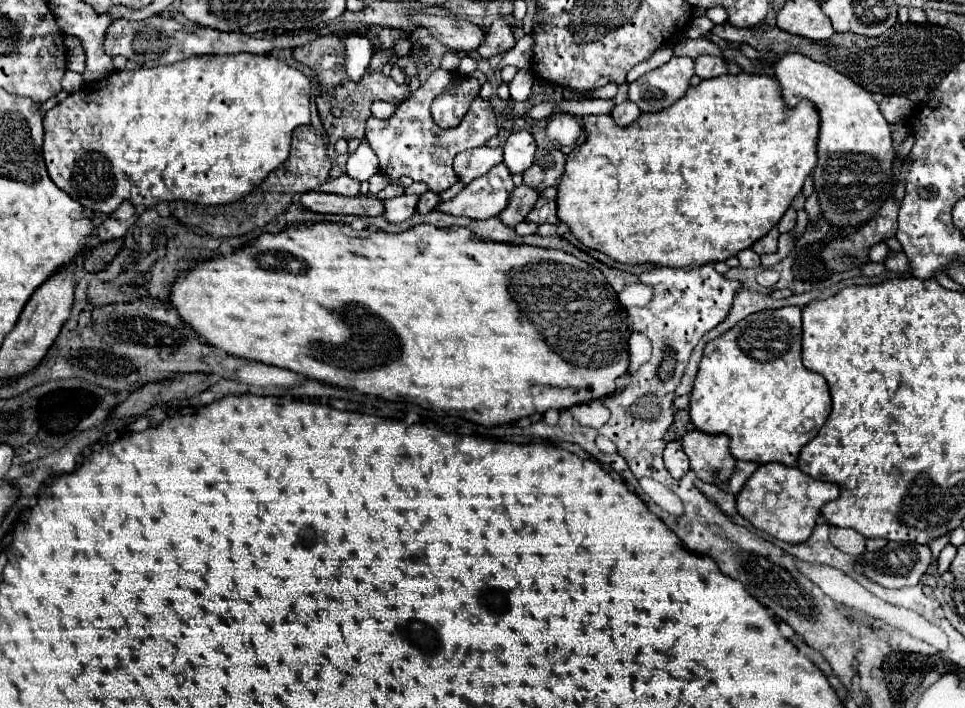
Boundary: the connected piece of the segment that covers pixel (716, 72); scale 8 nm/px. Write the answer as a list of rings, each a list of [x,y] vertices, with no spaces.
[[[700,56],[694,60],[696,64],[696,74],[704,80],[704,78],[714,78],[714,76],[722,76],[728,74],[726,62],[720,56]]]

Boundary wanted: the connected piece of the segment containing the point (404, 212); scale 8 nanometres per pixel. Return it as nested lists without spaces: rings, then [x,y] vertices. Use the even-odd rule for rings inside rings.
[[[400,196],[400,198],[392,198],[392,200],[384,200],[384,218],[390,224],[400,224],[404,220],[408,220],[414,212],[416,212],[416,204],[418,204],[418,196]]]

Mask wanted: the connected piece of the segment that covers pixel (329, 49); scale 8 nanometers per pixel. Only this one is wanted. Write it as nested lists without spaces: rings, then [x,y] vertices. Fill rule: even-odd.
[[[326,34],[314,42],[310,42],[304,48],[296,48],[292,52],[292,58],[306,64],[308,68],[312,68],[316,72],[316,80],[320,84],[320,94],[316,94],[316,108],[320,114],[320,120],[326,128],[328,140],[330,144],[336,144],[336,140],[344,138],[364,138],[364,130],[366,130],[366,120],[370,118],[370,106],[376,100],[384,100],[384,102],[392,102],[392,104],[400,104],[406,100],[408,96],[408,84],[396,84],[392,78],[380,74],[364,74],[364,80],[360,80],[360,84],[352,84],[344,72],[344,42],[336,36],[336,34]],[[338,106],[342,108],[342,116],[334,118],[330,114],[330,108]]]

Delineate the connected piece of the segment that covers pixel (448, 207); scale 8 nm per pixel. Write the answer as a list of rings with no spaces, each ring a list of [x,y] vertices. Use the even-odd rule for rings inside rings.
[[[496,164],[486,176],[476,178],[472,184],[464,186],[456,198],[440,202],[436,210],[452,216],[486,220],[498,216],[506,208],[512,188],[512,174],[504,164]]]

